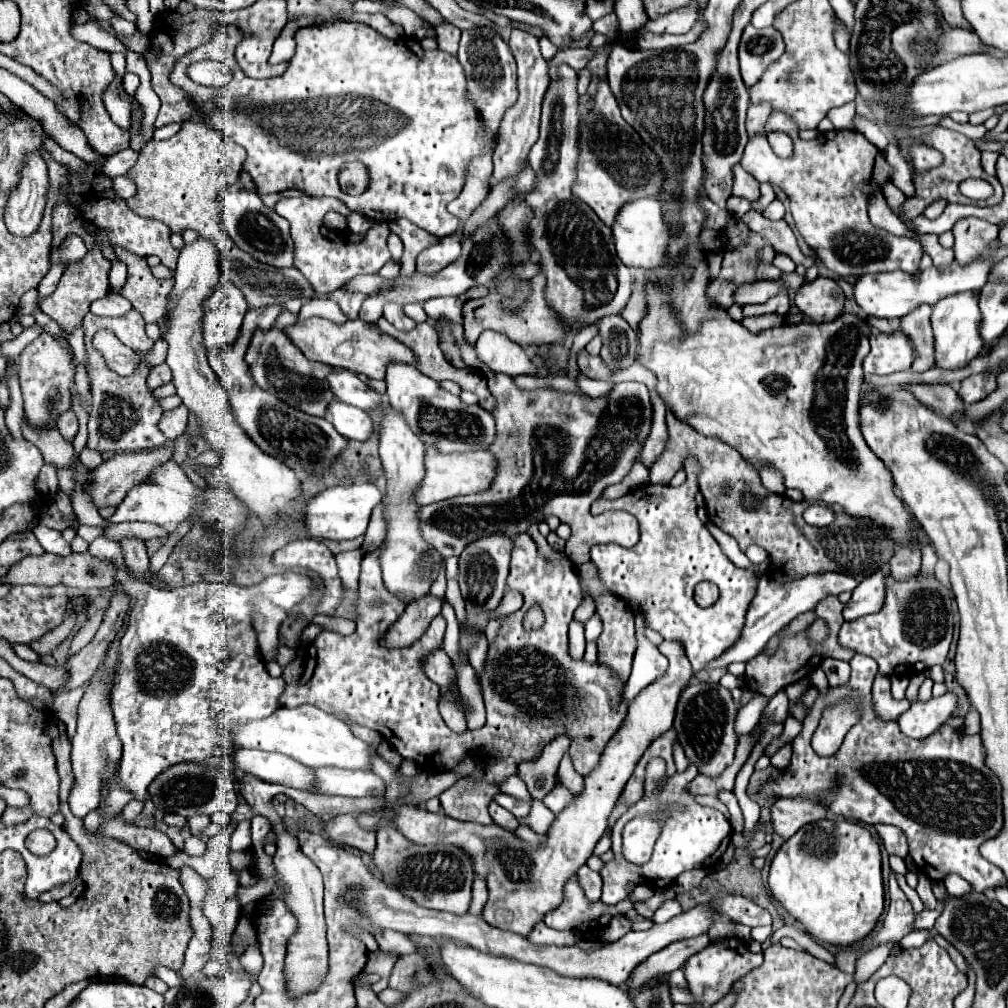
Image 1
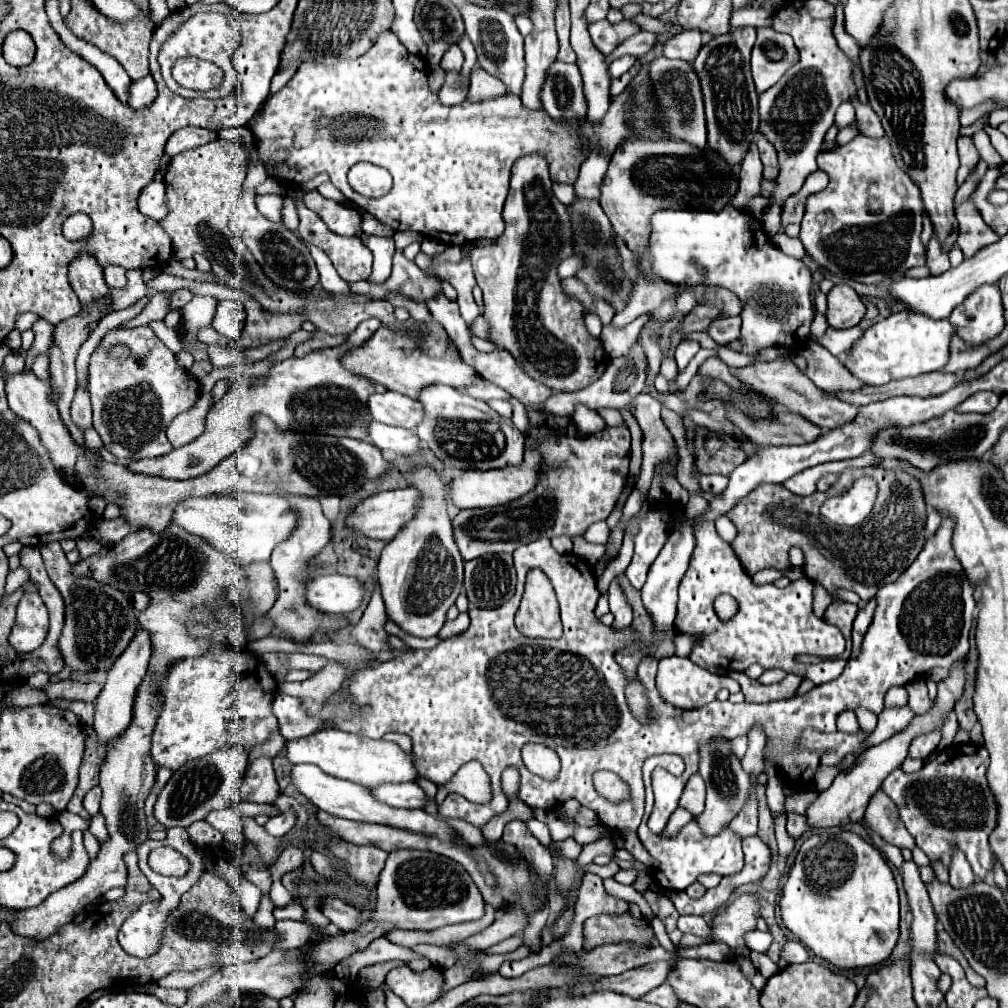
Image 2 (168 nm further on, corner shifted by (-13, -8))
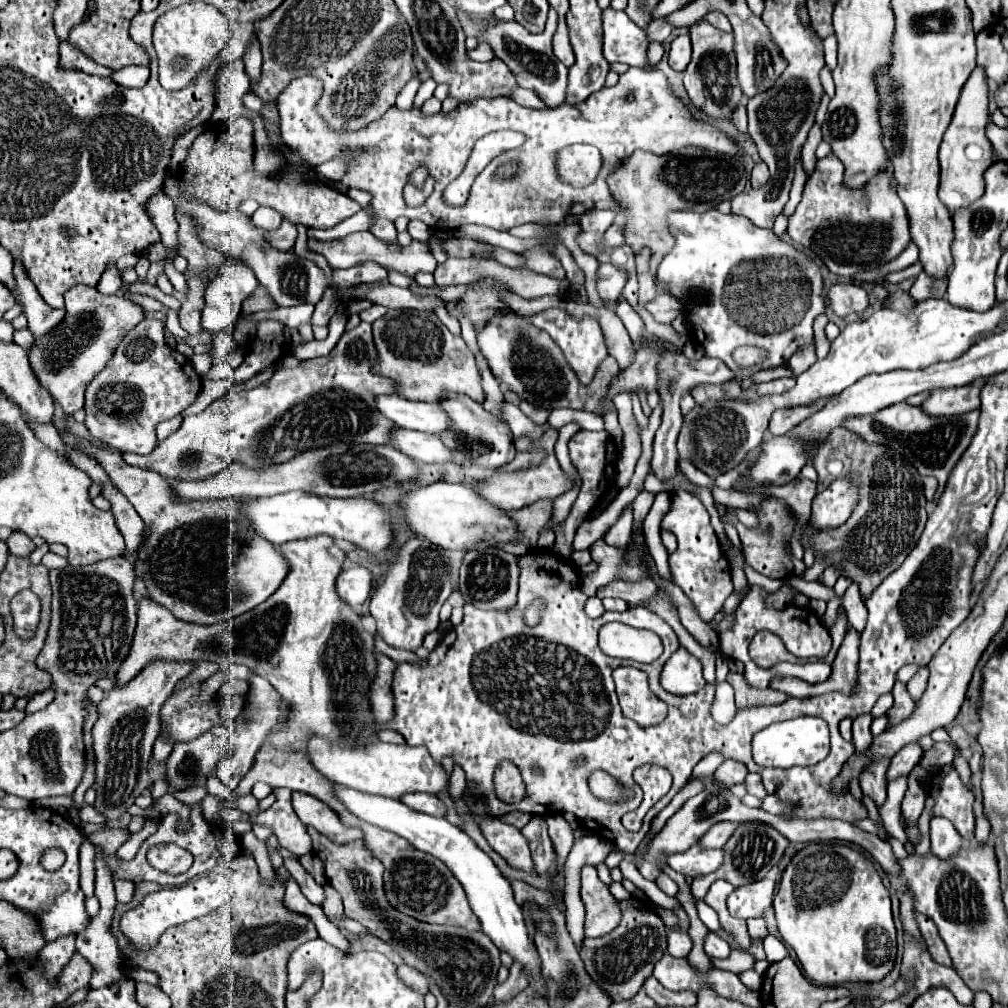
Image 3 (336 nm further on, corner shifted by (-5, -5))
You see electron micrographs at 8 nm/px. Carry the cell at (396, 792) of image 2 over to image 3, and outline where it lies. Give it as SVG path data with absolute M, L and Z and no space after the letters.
M410 793L410 795L404 795L400 799L404 805L412 807L414 811L420 811L420 813L428 813L428 815L434 815L434 817L444 817L444 803L436 797L436 795L426 795L426 793Z

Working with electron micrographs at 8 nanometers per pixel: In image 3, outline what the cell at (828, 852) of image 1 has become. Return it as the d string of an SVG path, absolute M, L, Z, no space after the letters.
M808 843L800 849L782 873L780 889L774 895L774 911L782 939L796 951L804 973L814 983L840 985L846 981L880 981L894 967L896 929L888 889L874 863L846 843Z

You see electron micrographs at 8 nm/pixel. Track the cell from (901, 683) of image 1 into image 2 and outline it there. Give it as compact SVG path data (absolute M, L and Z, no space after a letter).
M902 686L890 688L884 696L884 708L896 708L896 706L906 706L906 690Z

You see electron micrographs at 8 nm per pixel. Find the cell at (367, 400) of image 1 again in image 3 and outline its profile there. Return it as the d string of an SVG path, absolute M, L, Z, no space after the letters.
M378 395L378 411L404 429L416 429L424 433L440 433L450 427L446 413L436 403L410 401L402 395Z

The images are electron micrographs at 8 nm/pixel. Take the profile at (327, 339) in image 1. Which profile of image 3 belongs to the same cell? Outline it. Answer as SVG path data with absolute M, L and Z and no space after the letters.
M390 309L384 317L372 323L374 345L378 351L378 363L374 363L374 375L382 375L396 383L396 393L414 401L434 403L440 391L454 391L484 401L480 387L480 371L474 363L474 355L466 347L462 337L454 337L440 319L430 311L416 309Z

